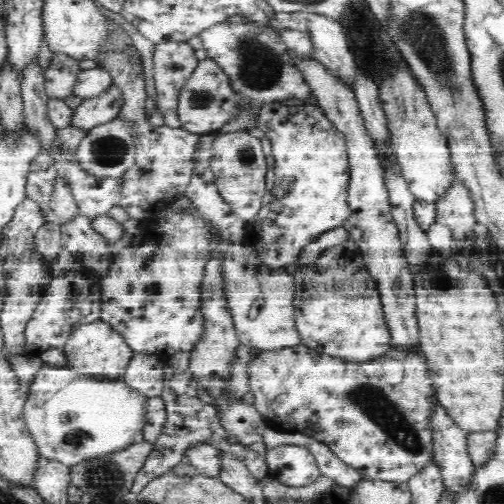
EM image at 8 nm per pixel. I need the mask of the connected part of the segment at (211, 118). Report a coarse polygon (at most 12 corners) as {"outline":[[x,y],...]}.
{"outline":[[214,59],[181,88],[181,127],[214,133],[234,116],[234,93]]}

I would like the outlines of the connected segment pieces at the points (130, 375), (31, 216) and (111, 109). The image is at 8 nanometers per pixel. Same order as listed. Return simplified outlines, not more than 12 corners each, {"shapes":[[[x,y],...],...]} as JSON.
{"shapes":[[[135,352],[122,377],[146,396],[161,396],[159,356]],[[26,197],[6,227],[7,252],[22,254],[45,221]],[[112,82],[83,99],[72,126],[90,130],[119,115],[124,93]]]}

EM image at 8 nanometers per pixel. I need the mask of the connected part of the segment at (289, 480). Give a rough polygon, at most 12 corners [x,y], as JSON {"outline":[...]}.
{"outline":[[305,446],[265,452],[266,476],[288,486],[306,486],[321,475]]}

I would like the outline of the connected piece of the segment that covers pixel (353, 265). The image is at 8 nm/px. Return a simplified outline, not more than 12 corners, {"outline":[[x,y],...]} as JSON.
{"outline":[[350,239],[296,274],[295,321],[312,350],[388,352],[377,281]]}

